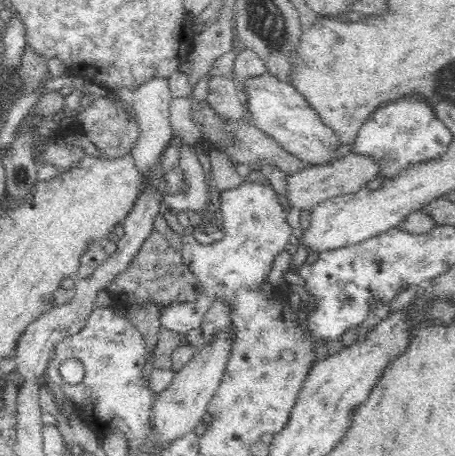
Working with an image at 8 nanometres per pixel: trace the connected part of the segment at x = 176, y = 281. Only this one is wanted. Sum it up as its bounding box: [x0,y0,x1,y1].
[110,212,202,306]

